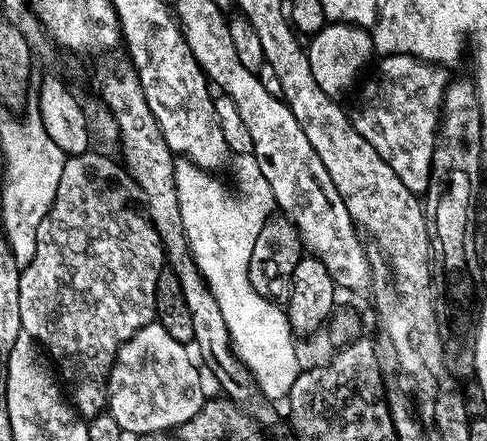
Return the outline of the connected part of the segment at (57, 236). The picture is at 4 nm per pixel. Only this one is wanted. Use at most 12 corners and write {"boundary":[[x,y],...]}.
{"boundary":[[65,157],[20,329],[76,413],[105,413],[120,346],[157,317],[156,227]]}

